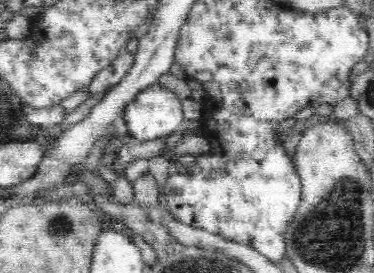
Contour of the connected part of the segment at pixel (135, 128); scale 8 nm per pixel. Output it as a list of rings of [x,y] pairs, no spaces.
[[[158,82],[140,89],[123,110],[128,132],[137,141],[170,136],[185,120],[181,101],[175,92]]]

